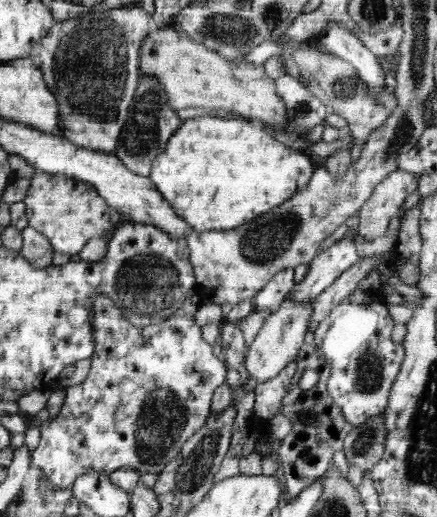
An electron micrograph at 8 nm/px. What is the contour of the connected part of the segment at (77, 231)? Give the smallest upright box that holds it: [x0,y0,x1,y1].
[22,171,128,261]

